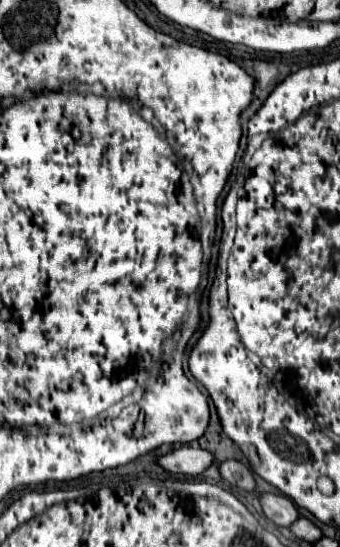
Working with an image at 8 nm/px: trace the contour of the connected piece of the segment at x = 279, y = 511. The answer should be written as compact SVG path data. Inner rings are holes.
M265 493L261 495L261 505L263 513L279 527L289 527L299 519L299 511L291 499L285 495L275 495L275 493Z

